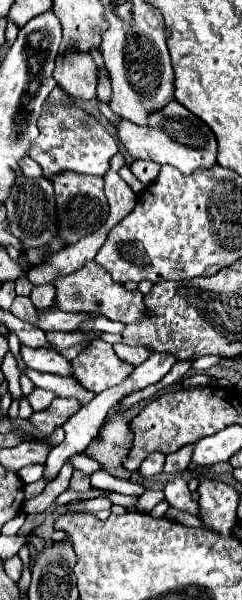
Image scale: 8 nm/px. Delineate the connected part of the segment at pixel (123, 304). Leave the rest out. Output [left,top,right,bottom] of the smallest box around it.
[53,260,149,324]

